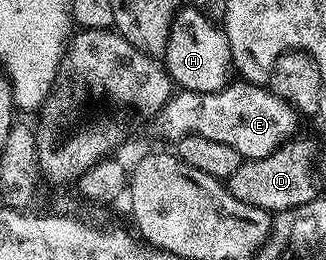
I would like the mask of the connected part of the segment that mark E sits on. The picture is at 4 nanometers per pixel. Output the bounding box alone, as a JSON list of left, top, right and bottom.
[158,82,301,160]

